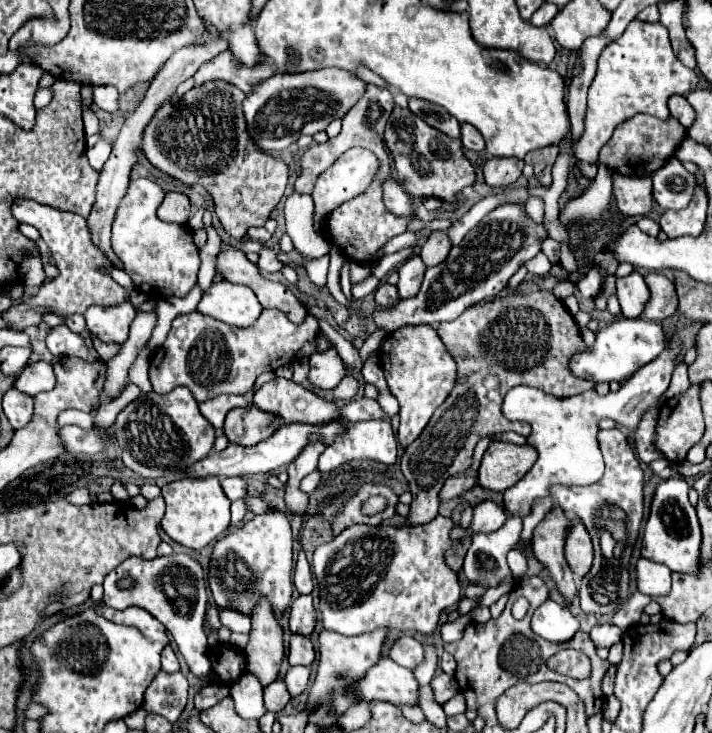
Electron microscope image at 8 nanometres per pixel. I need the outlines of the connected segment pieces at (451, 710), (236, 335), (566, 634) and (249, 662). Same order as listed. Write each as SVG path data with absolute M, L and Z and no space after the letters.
M456 693L456 695L444 705L446 717L452 717L452 715L458 715L458 713L464 713L464 711L466 711L466 703L464 703L464 695L462 695L462 693Z
M264 309L258 321L246 329L234 329L208 315L192 311L178 315L172 321L172 329L164 345L152 353L148 377L156 393L168 393L170 389L184 385L192 391L198 403L214 399L222 393L246 393L254 379L264 371L274 371L282 365L298 361L304 355L316 351L318 319L306 315L302 325L288 321L278 309Z
M552 599L544 601L532 615L532 631L554 643L564 643L572 639L578 627L578 619L570 613L570 609L558 605Z
M262 597L252 609L252 631L246 653L246 669L254 673L262 685L270 685L280 671L284 657L282 643L282 625L276 619L276 613L266 597Z

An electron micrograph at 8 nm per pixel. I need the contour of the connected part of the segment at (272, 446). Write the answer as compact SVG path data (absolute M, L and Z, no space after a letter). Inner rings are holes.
M328 421L328 423L318 423L318 425L306 425L306 423L290 423L280 427L272 437L268 437L266 441L262 441L256 447L240 447L240 445L228 445L222 453L210 451L208 457L204 457L202 461L198 461L196 465L192 465L188 469L190 477L208 477L208 475L216 475L216 477L232 477L232 475L254 475L254 473L270 473L276 471L280 467L290 465L292 461L296 461L296 457L306 449L306 445L318 437L326 447L330 447L336 437L344 435L346 427L342 421Z

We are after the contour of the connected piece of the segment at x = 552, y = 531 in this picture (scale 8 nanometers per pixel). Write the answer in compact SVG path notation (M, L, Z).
M554 505L552 511L544 517L544 521L534 529L532 547L534 555L538 553L536 559L550 571L550 577L556 583L560 595L568 603L572 603L578 589L574 583L574 573L570 573L570 567L564 559L564 537L568 527L570 519L558 505Z

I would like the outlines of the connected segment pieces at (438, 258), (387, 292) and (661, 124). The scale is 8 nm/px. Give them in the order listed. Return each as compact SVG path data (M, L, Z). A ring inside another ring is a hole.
M432 233L426 243L422 245L420 251L420 259L424 261L426 267L434 267L438 263L442 263L448 257L450 251L450 241L446 241L446 237L442 237L442 233Z
M382 283L376 293L374 293L374 301L376 301L376 307L380 309L388 309L392 307L396 301L398 301L398 291L394 285L388 285L388 283Z
M638 115L632 119L626 119L614 129L614 135L610 141L600 149L598 163L606 165L610 171L620 175L652 175L658 171L670 157L674 157L680 143L686 139L686 129L670 117L668 121L650 117L650 115Z

